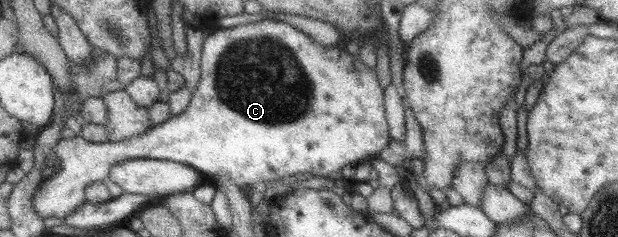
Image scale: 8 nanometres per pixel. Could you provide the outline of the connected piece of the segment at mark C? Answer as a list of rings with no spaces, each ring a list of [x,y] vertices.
[[[263,19],[228,28],[216,26],[203,39],[199,62],[200,77],[192,91],[192,96],[190,96],[190,103],[185,107],[184,111],[181,111],[178,115],[170,116],[166,121],[158,123],[158,125],[152,126],[152,128],[148,128],[142,134],[130,136],[130,138],[115,142],[106,140],[102,143],[90,143],[84,141],[79,135],[73,138],[58,140],[54,148],[52,148],[52,158],[61,160],[58,165],[60,170],[58,170],[58,173],[54,173],[38,184],[38,189],[34,190],[34,194],[32,194],[32,209],[34,209],[36,215],[40,215],[42,218],[58,217],[64,219],[64,216],[76,210],[76,207],[82,205],[82,202],[85,201],[83,191],[88,183],[94,183],[94,181],[104,182],[106,175],[108,175],[108,167],[110,165],[116,165],[120,161],[126,161],[126,159],[172,160],[193,167],[199,172],[212,177],[216,174],[228,176],[230,181],[239,186],[251,186],[253,183],[258,183],[258,181],[281,180],[286,175],[296,175],[296,173],[311,173],[313,176],[327,176],[329,173],[334,173],[334,171],[340,171],[348,163],[356,165],[358,163],[364,163],[368,159],[374,159],[374,157],[378,157],[380,150],[388,146],[391,137],[386,123],[382,88],[378,83],[374,70],[368,70],[359,60],[359,56],[352,57],[346,51],[341,40],[332,47],[321,46],[315,41],[313,42],[308,35],[294,28],[294,26],[277,19]]]

